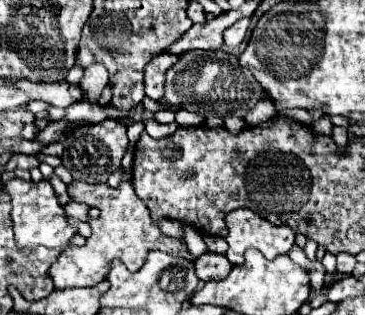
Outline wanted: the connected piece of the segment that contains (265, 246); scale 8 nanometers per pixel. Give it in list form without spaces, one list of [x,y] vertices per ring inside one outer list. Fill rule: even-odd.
[[[238,208],[228,212],[226,228],[226,242],[230,246],[226,258],[232,264],[242,264],[246,248],[260,250],[268,260],[276,258],[278,254],[288,254],[296,236],[288,226],[274,226],[250,208]]]

